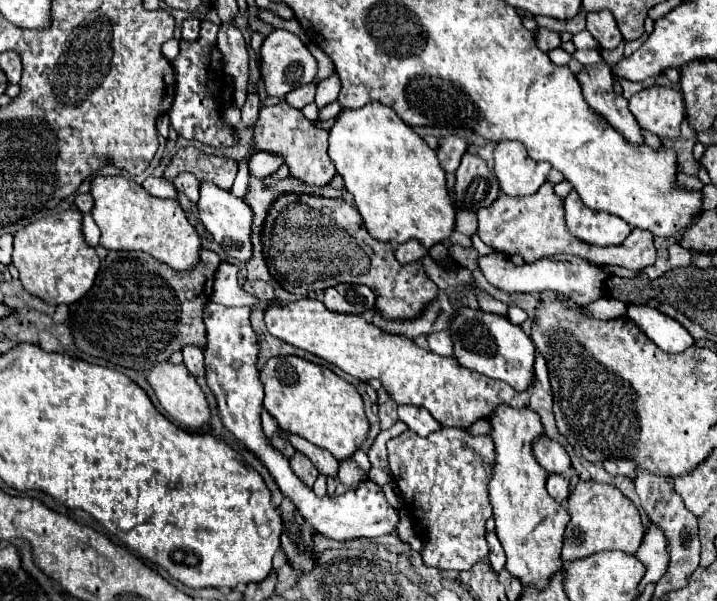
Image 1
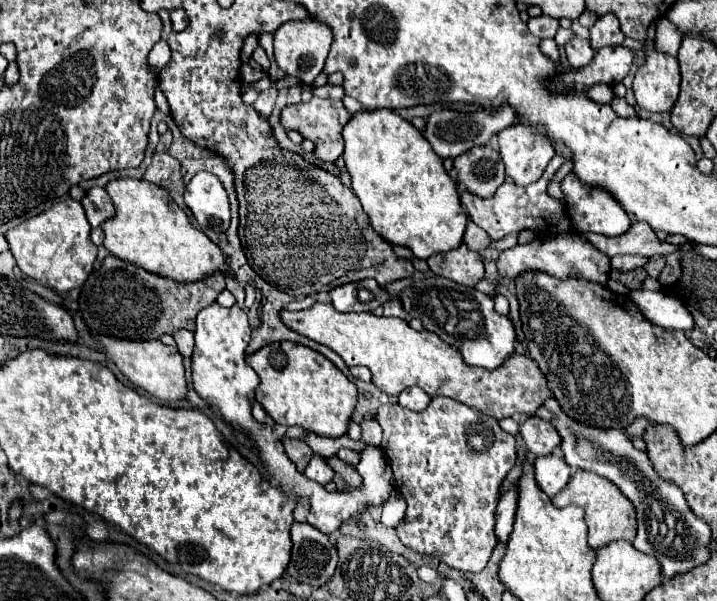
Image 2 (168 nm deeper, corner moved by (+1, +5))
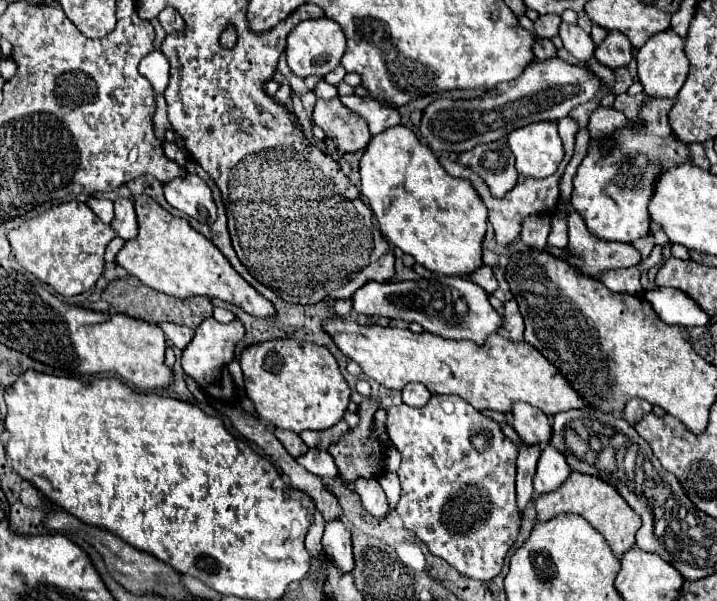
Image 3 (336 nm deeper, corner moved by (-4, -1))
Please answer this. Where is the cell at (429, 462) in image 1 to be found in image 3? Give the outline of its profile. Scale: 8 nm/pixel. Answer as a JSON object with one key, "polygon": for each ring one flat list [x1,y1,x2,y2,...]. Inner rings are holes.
{"polygon":[[433,395,431,401,421,407,409,407,409,405,399,405,399,407,389,407,387,409,387,435,391,439,391,443,397,447,397,451,401,453,401,467,397,469,399,481,401,481,401,499,397,505,397,513,403,519,403,525,407,531,411,531,419,541,423,541,427,545,427,549,445,559,449,565,453,565,461,575,469,577,469,579,477,579,477,581,491,581,503,567,503,559,509,551,509,547,513,545,513,541,517,539,519,533,519,525,521,525,521,515,517,511,517,503,515,503,515,459,517,459,517,447,503,435,499,423,495,423,493,419,485,417,481,411,473,409,467,401,463,401,461,397,455,395]]}

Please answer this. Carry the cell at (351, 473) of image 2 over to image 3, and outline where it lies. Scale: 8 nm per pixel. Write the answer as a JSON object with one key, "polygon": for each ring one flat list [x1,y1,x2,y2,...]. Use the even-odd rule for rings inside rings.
{"polygon":[[357,479,355,481,355,491,359,493,363,507,375,515,375,517,385,517,389,507,387,507,387,499,385,493,381,489,381,485,377,483,377,479]]}

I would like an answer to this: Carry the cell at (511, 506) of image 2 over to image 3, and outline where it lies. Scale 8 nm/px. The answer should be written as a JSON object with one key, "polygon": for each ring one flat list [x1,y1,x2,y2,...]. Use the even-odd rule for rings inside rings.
{"polygon":[[521,447,517,457,517,507,519,513,525,511,529,501,533,499,533,477,535,465,539,459,539,447]]}

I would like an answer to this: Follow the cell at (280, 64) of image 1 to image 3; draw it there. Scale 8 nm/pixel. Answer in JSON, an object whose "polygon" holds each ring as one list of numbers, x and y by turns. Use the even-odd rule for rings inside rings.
{"polygon":[[321,17,315,21,301,21,301,25,297,25,289,33,285,55,287,55,289,69,297,77,309,77,309,75,323,77,339,65,343,51,345,51,345,35,343,35,341,27,335,21]]}

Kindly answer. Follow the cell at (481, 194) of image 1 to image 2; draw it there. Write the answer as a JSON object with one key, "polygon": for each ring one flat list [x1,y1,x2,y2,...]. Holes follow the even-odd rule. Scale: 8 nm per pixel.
{"polygon":[[488,145,472,147,470,151,456,157,454,169,458,171,458,185,484,199,492,197,506,181,500,153]]}

